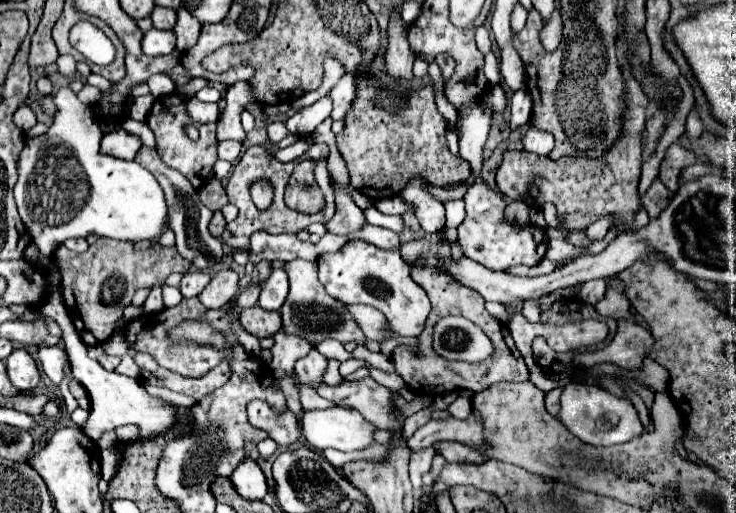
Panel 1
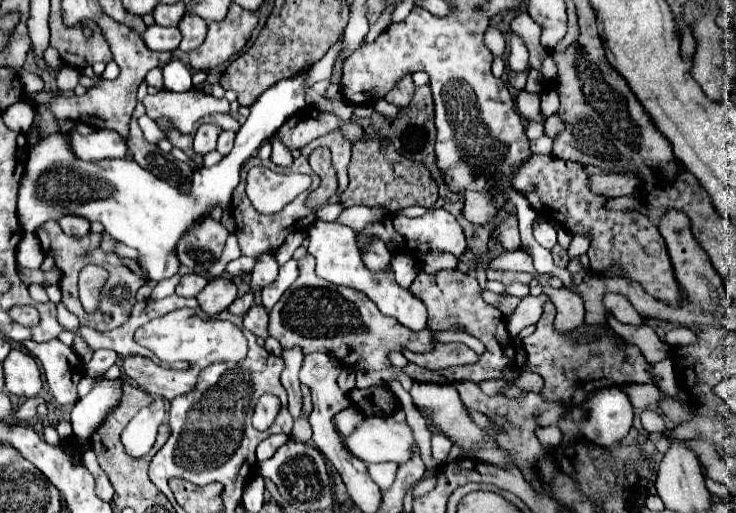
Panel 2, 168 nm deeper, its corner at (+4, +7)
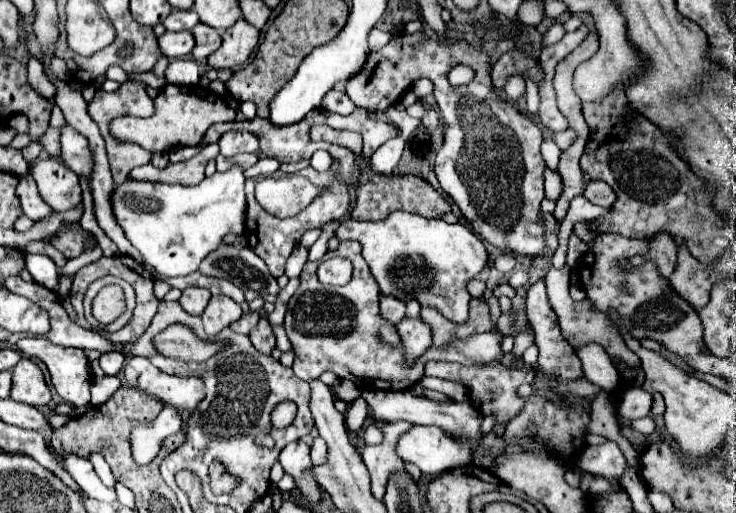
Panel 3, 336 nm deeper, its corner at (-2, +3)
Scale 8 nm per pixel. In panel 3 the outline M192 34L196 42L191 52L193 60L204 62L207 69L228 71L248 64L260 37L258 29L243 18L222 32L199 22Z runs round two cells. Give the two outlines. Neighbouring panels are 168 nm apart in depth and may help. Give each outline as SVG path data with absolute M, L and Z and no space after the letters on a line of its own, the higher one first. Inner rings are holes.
M239 18L235 25L220 32L222 44L206 60L207 69L233 70L246 66L253 49L258 44L260 32L255 26Z
M199 22L192 30L195 39L195 48L191 52L193 60L203 63L222 44L220 31L214 27Z

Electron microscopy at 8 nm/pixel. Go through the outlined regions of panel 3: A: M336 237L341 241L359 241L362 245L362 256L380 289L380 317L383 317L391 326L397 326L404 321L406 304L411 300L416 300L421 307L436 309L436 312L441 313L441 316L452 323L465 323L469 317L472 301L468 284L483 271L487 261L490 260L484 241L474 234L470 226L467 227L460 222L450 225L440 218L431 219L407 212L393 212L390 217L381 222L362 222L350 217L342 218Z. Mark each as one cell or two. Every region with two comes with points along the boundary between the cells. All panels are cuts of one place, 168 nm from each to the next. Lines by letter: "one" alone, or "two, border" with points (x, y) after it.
A: two, border (380, 295), (393, 296), (405, 304)

